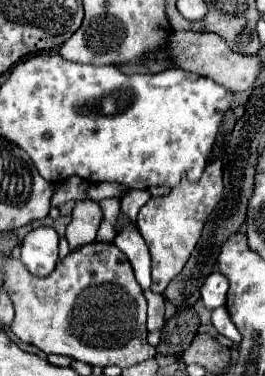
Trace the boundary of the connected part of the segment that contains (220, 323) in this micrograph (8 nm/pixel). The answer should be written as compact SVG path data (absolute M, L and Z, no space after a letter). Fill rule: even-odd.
M219 306L219 308L213 310L211 322L213 322L213 326L217 328L219 334L231 338L235 344L241 342L241 334L239 334L239 330L235 328L235 324L233 324L233 320L231 320L231 316L229 316L229 312L227 312L225 306Z

